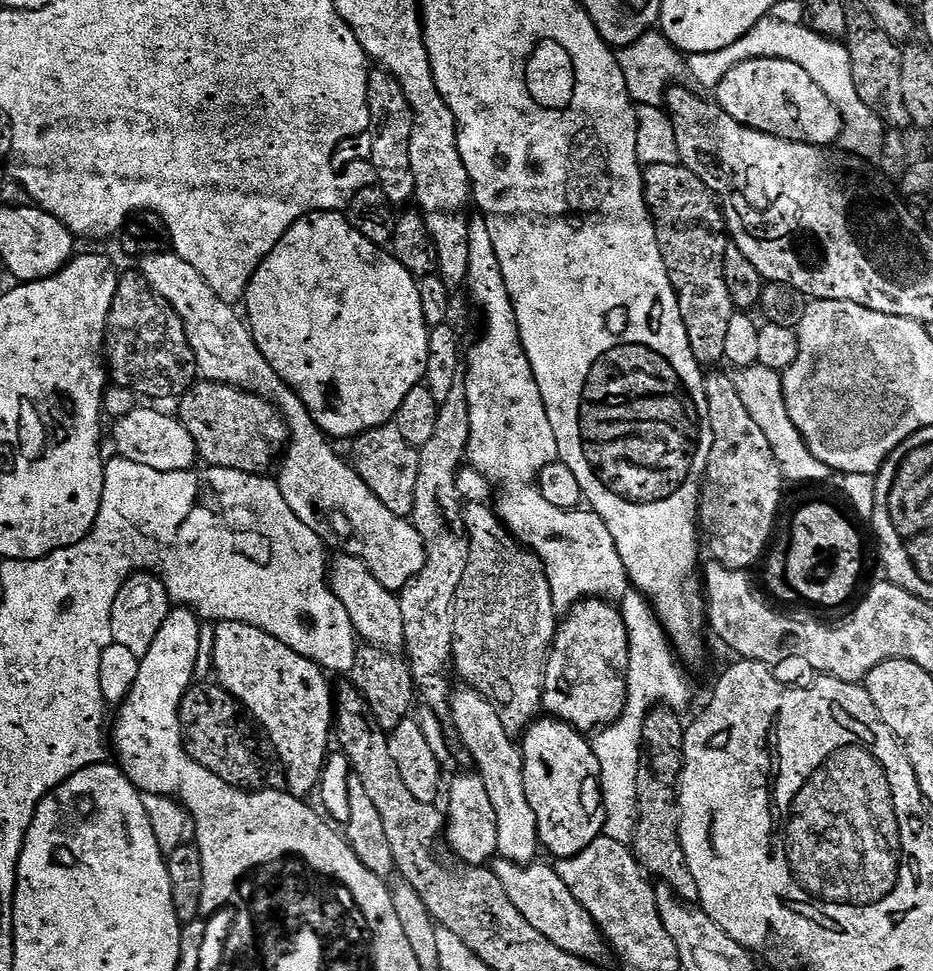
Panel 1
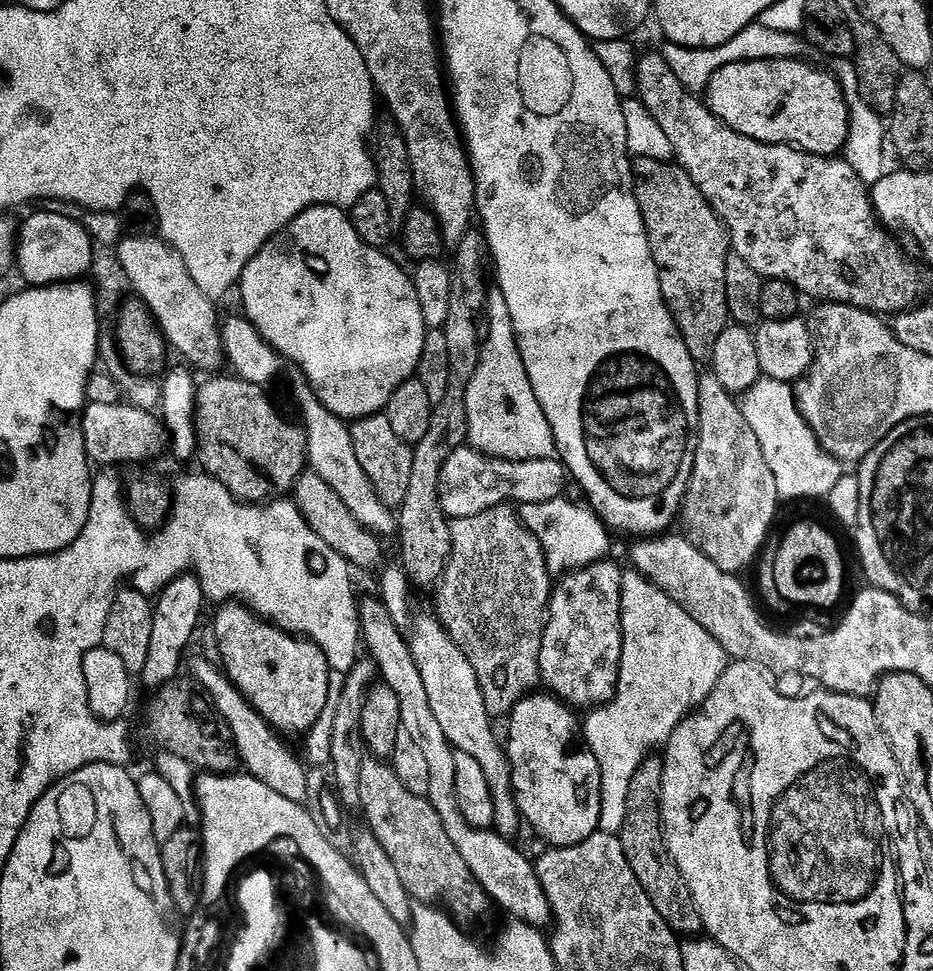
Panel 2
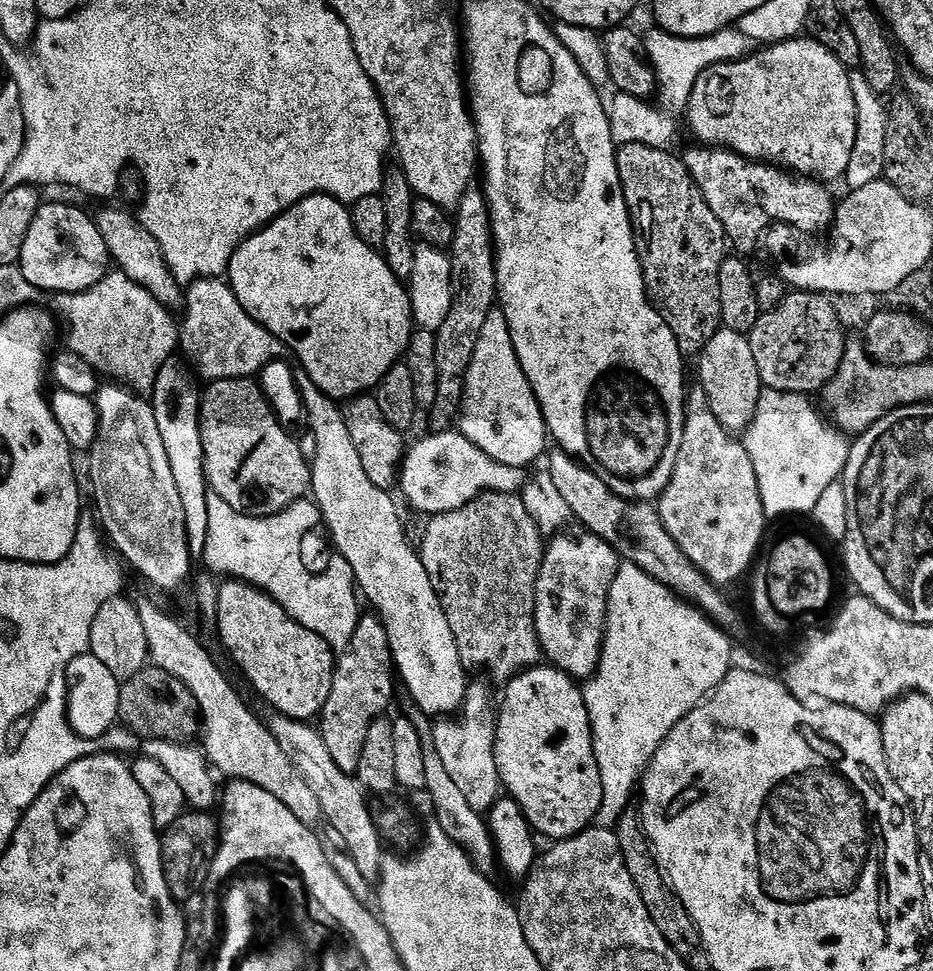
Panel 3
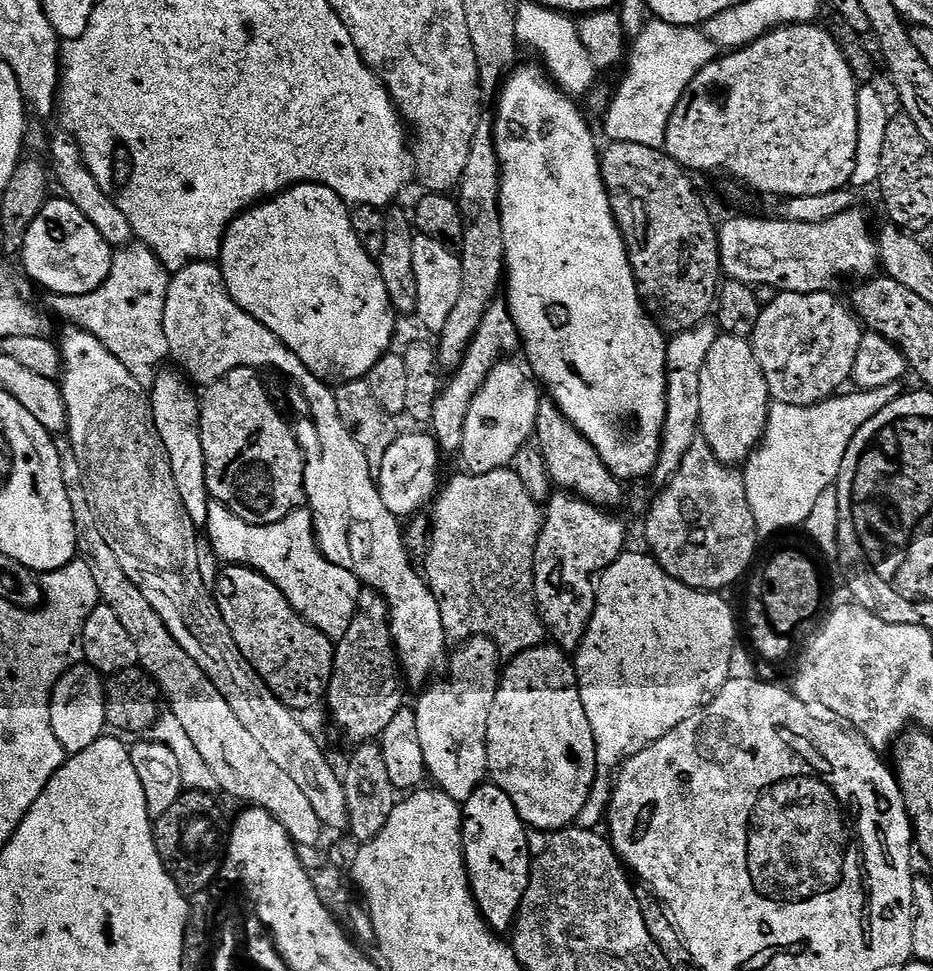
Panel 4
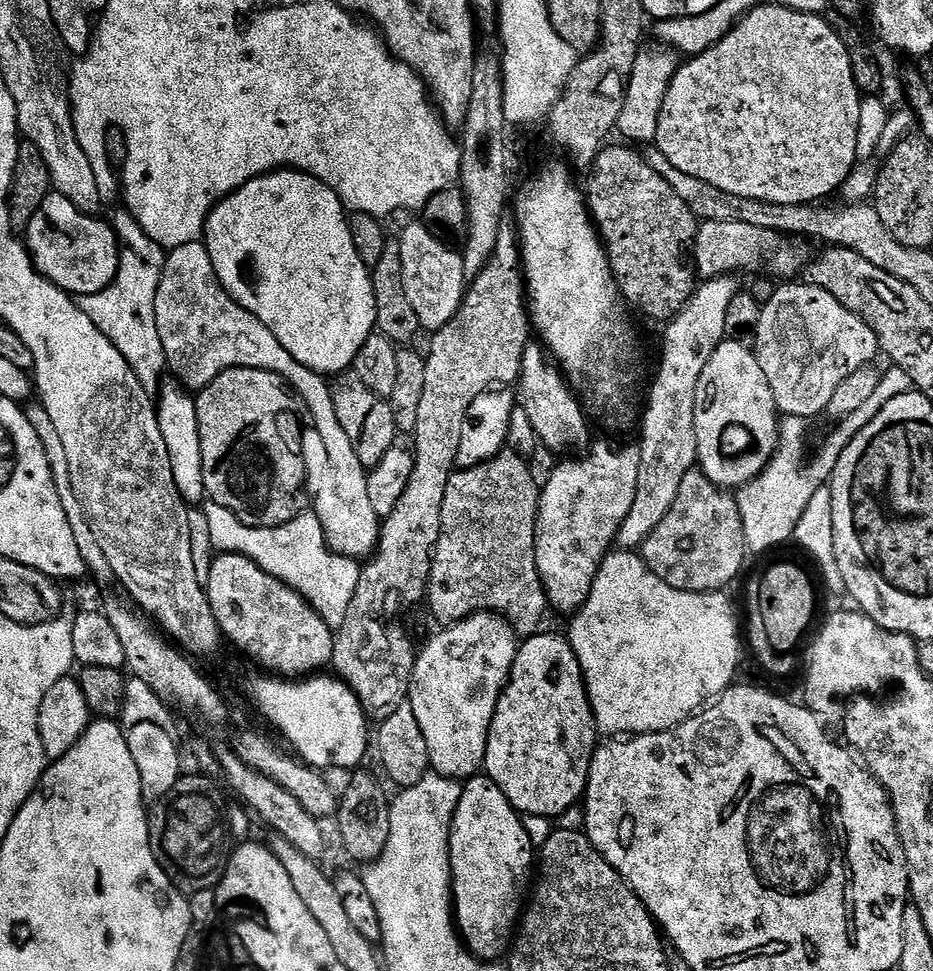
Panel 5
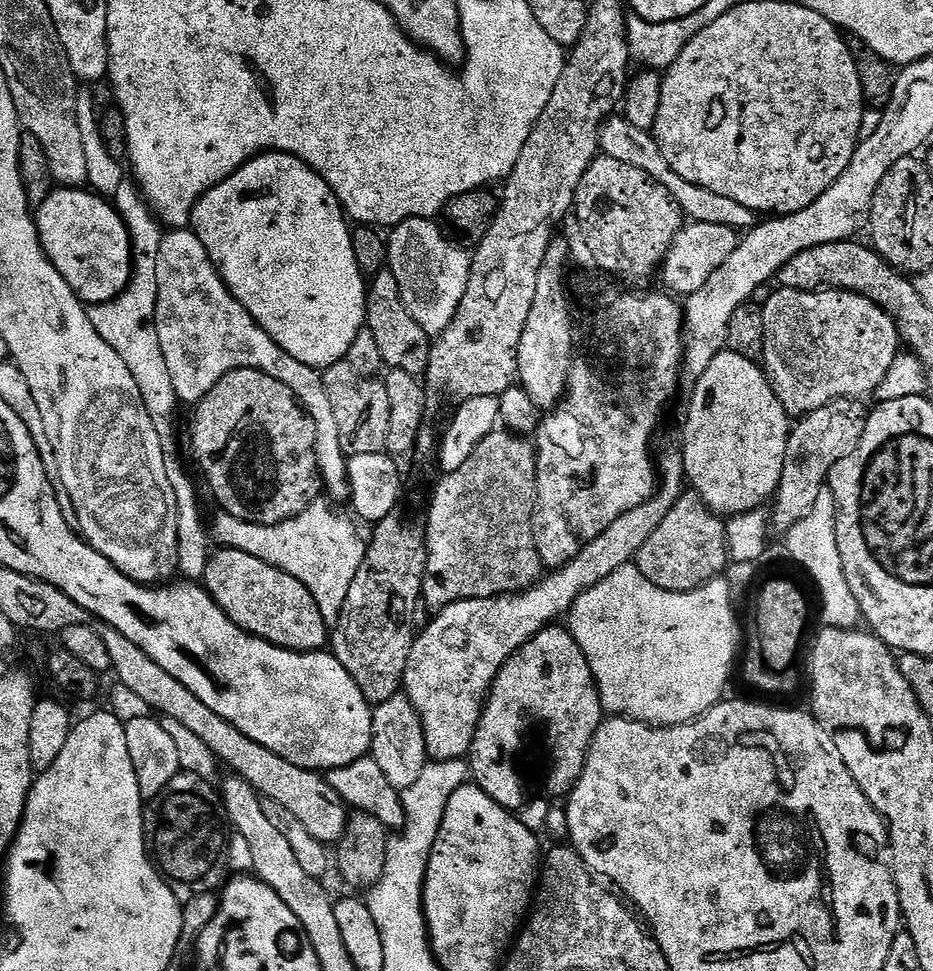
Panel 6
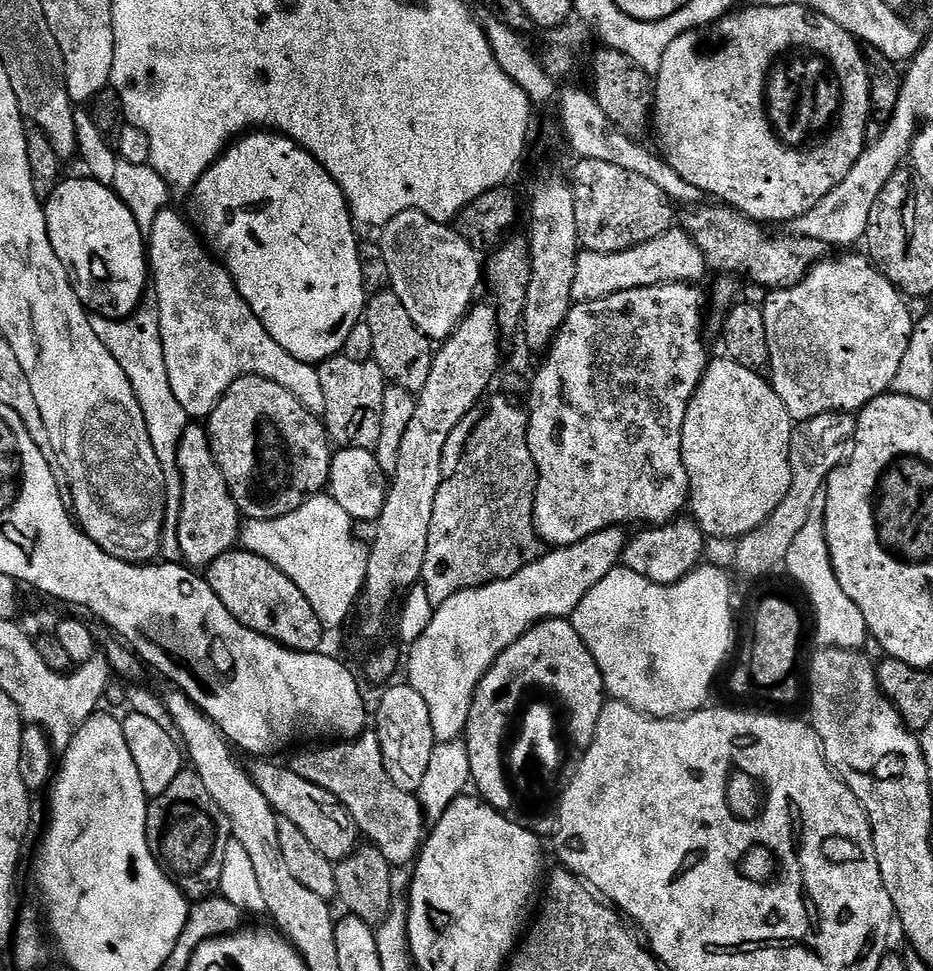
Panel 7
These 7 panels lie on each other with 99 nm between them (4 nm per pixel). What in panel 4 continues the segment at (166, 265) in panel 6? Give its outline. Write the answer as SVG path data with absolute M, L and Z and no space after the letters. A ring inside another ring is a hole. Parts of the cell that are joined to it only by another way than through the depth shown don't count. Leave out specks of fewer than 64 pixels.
M195 260L175 272L169 279L164 329L169 357L174 361L175 367L186 374L193 385L213 384L235 368L264 370L264 367L269 364L272 368L281 368L300 387L300 392L304 395L309 410L312 411L312 420L316 423L316 440L320 443L320 473L316 476L316 488L315 484L309 487L307 499L320 553L330 562L334 562L334 566L342 566L342 570L350 570L350 574L357 576L364 588L373 588L384 599L388 604L392 640L396 644L396 654L400 658L400 670L404 673L404 679L409 685L427 685L435 677L432 675L439 668L441 671L445 667L446 657L450 652L450 641L442 626L442 610L438 610L438 598L434 598L432 587L428 585L427 579L418 571L417 565L416 568L412 565L413 557L408 550L405 529L398 517L386 508L382 494L377 488L374 469L366 462L366 454L362 454L362 446L354 442L352 432L346 426L346 422L342 422L342 414L338 414L335 391L325 381L319 380L298 358L298 354L291 352L269 328L262 326L262 322L246 314L246 310L239 308L229 298L219 263Z

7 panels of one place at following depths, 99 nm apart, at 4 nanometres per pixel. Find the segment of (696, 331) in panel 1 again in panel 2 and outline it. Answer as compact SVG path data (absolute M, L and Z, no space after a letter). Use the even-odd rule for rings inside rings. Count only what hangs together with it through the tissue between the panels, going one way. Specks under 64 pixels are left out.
M638 156L632 175L650 250L660 271L662 298L693 360L711 361L718 338L730 324L726 298L728 229L712 209L712 203L679 164Z

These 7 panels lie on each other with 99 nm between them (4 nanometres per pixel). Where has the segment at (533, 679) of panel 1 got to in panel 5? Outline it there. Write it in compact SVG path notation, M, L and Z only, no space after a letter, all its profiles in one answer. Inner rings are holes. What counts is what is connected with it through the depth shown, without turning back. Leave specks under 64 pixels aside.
M505 450L499 452L494 458L482 462L473 468L461 468L453 472L450 482L446 486L446 498L442 498L442 530L436 543L436 552L432 555L432 573L428 579L426 589L426 601L432 616L437 620L437 625L447 626L465 620L467 616L473 616L475 612L494 612L504 617L511 624L517 637L527 638L535 636L541 631L540 623L544 620L544 611L549 611L548 596L544 593L544 587L538 574L536 565L536 515L540 509L541 485L536 484L532 472L528 469L529 461L518 454Z

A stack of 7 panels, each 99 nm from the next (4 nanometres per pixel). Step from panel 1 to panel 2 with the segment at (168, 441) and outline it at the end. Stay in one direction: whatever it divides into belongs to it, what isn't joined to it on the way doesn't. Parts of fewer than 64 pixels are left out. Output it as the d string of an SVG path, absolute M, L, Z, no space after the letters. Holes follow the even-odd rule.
M127 402L110 406L88 404L82 413L80 429L84 435L88 459L96 466L132 464L166 452L166 431L163 423L152 412L136 408Z

